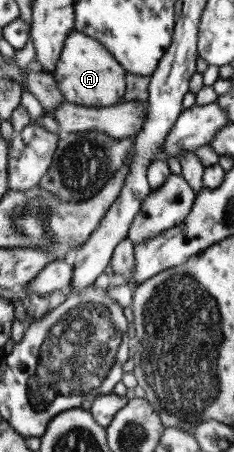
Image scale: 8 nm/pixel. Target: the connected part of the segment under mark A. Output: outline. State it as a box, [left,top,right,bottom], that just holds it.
[51,30,126,107]

